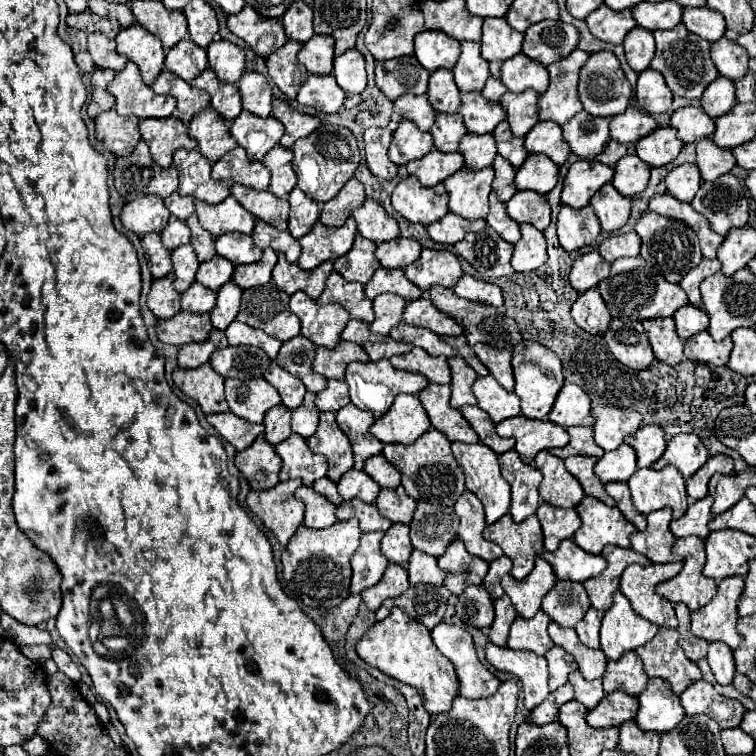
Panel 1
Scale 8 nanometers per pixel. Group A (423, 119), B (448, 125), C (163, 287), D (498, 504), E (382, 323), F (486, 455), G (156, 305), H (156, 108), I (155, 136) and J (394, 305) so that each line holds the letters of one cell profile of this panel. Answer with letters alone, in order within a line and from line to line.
A
B
C G
D F
E J
H
I

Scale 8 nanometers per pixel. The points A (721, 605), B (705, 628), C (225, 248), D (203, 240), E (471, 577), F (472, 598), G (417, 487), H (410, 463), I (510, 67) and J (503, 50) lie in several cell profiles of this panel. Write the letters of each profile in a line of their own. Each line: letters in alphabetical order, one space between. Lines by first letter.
A B
C
D
E
F
G H
I
J

